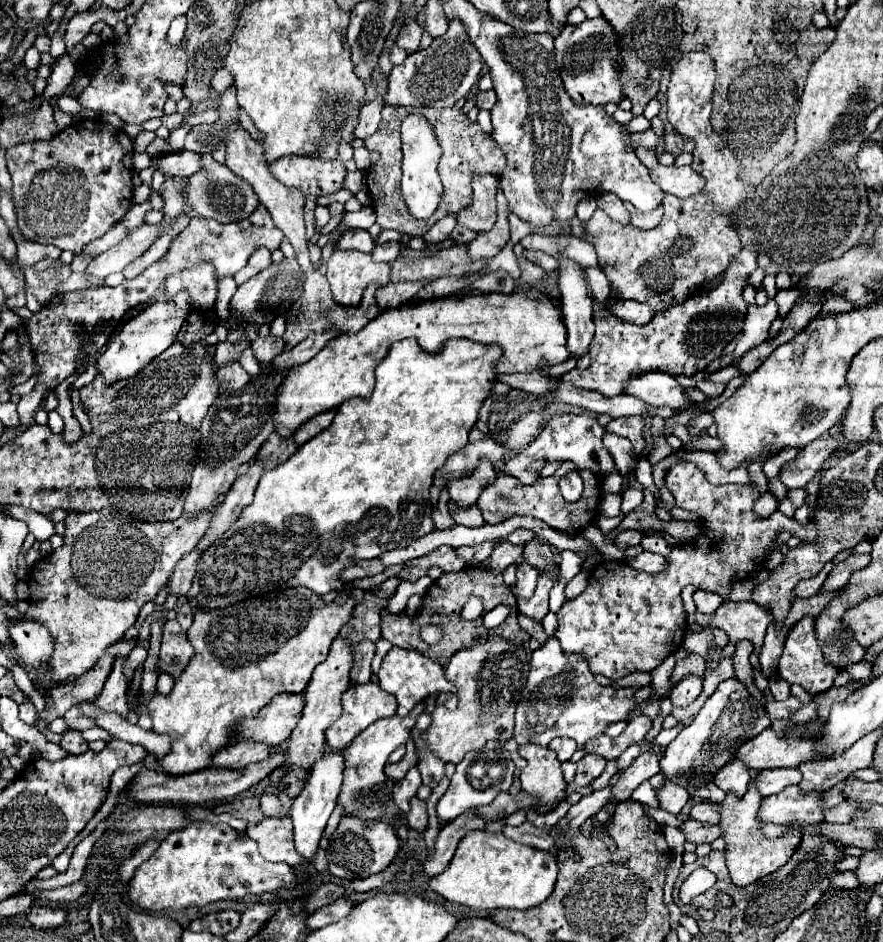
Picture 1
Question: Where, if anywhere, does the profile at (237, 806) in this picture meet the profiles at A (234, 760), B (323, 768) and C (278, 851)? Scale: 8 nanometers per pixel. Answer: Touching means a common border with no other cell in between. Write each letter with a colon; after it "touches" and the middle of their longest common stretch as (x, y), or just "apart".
A: apart
B: apart
C: touches (256, 823)

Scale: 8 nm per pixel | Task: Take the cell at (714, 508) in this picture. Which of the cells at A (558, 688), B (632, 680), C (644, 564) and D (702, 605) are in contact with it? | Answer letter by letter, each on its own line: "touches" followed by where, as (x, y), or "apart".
A: touches (573, 652)
B: touches (632, 672)
C: touches (645, 571)
D: touches (712, 592)

